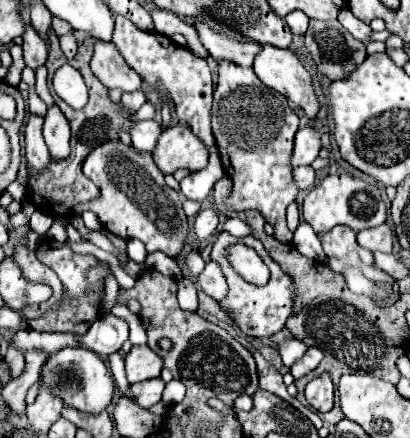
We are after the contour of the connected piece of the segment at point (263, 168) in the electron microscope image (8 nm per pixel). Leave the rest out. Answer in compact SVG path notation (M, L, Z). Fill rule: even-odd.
M218 60L218 84L212 102L212 132L222 166L234 182L232 192L226 198L226 208L234 212L250 208L260 210L274 226L274 238L280 242L292 242L292 232L286 226L286 208L298 194L290 166L296 130L298 116L288 106L284 94L264 86L252 68ZM274 206L280 206L280 210L274 210Z

